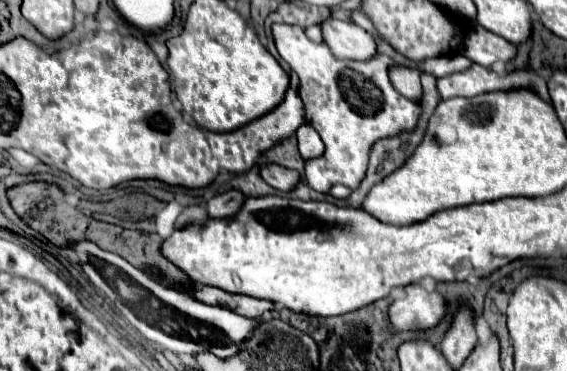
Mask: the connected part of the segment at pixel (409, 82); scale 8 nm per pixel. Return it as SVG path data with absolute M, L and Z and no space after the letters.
M399 67L391 71L391 81L395 89L405 95L411 101L419 101L421 97L421 81L419 81L421 71L419 69L409 69L409 67Z

